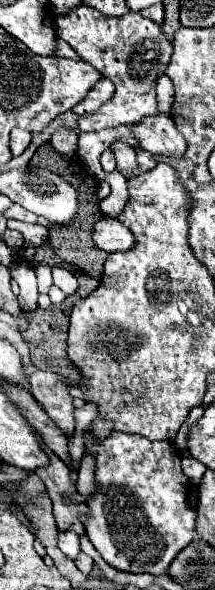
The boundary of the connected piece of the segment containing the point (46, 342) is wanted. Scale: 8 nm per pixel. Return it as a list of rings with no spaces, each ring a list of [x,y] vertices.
[[[83,272],[77,274],[77,280],[79,280],[83,286],[79,286],[79,290],[77,290],[75,294],[67,296],[61,306],[51,306],[49,310],[37,308],[37,310],[33,310],[33,312],[21,312],[21,314],[17,316],[17,318],[21,318],[21,316],[27,318],[27,328],[21,330],[21,334],[23,334],[23,340],[29,344],[31,362],[33,362],[39,370],[51,370],[51,372],[59,374],[59,378],[63,378],[63,380],[65,380],[67,384],[71,384],[71,386],[81,386],[81,374],[79,374],[79,370],[71,364],[71,360],[67,358],[69,314],[71,314],[73,306],[75,306],[81,298],[89,296],[89,294],[99,286],[99,282],[97,282],[95,278],[91,278],[91,276],[83,274]]]

